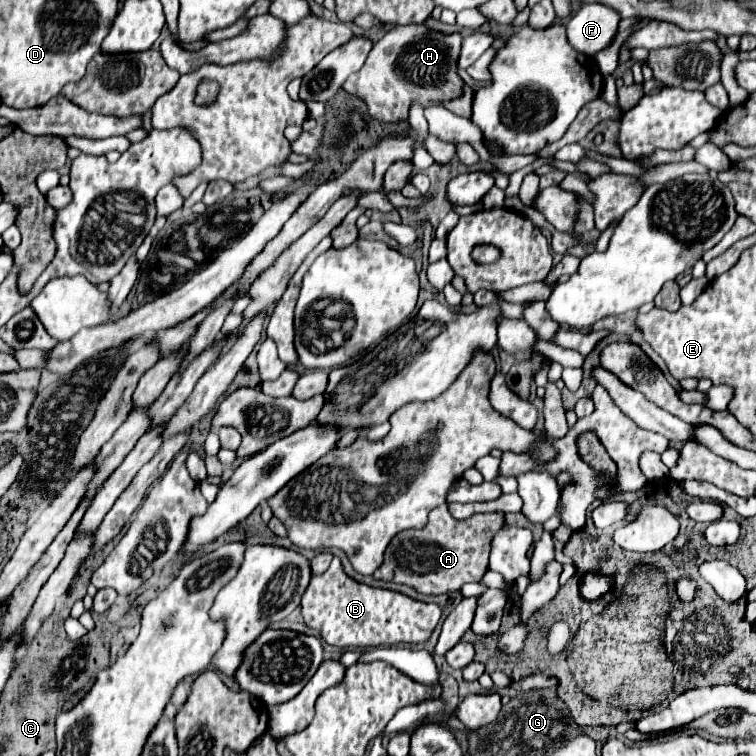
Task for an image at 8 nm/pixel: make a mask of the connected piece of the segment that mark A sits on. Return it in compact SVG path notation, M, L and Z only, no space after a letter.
M441 505L437 509L431 511L429 515L429 523L423 529L407 529L397 533L387 551L385 551L385 559L383 565L375 571L375 579L383 579L383 581L393 581L399 585L409 585L415 591L423 593L423 595L441 595L441 593L451 593L451 591L459 591L461 585L465 583L473 583L479 581L487 567L489 567L489 549L491 549L491 539L493 535L501 529L503 523L503 513L479 513L469 517L467 521L455 521L449 515L447 505Z

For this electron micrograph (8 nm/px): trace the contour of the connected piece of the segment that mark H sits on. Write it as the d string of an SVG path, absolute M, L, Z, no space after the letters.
M409 25L409 27L393 27L383 35L379 43L375 43L373 51L369 53L365 65L361 71L349 75L349 79L343 83L343 89L355 97L361 97L367 107L369 115L383 123L399 123L407 119L407 109L413 99L421 99L421 103L427 107L431 101L441 103L441 99L453 99L457 91L461 89L461 77L457 73L457 55L461 49L461 35L443 35L433 33L425 25Z

